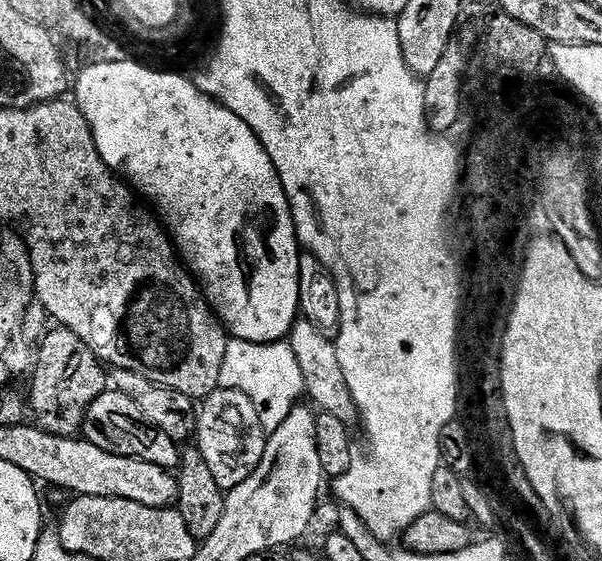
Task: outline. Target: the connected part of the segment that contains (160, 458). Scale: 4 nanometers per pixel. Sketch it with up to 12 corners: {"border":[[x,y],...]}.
{"border":[[102,392],[82,435],[114,456],[168,470],[176,440],[153,427],[133,401]]}

